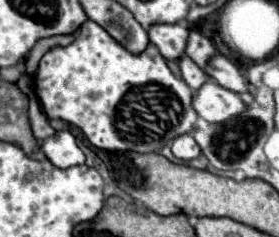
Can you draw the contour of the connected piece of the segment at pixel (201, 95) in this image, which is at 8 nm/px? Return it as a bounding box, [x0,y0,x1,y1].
[193,80,245,122]

